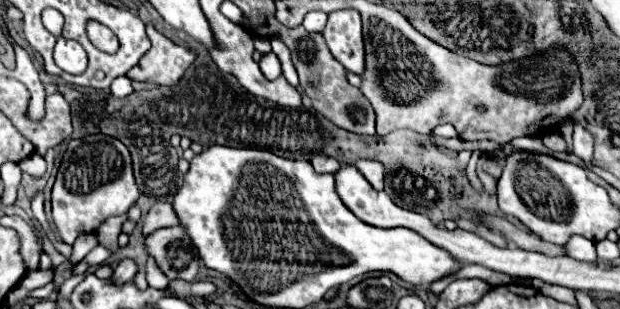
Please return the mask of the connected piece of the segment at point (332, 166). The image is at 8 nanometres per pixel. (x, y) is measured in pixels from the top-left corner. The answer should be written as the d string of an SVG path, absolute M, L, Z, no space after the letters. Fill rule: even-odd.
M315 155L311 159L311 165L315 167L317 173L335 173L341 167L335 157L323 157L323 155Z

